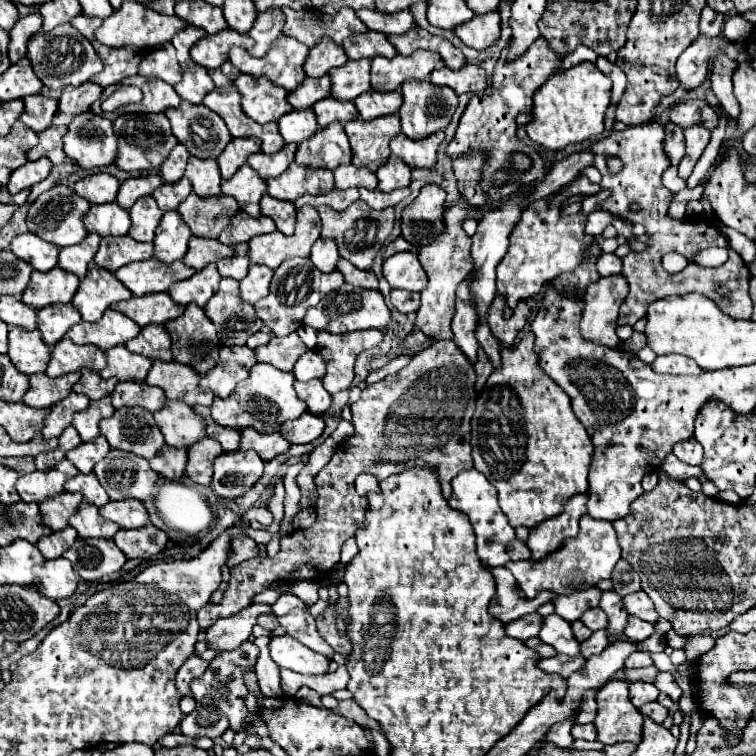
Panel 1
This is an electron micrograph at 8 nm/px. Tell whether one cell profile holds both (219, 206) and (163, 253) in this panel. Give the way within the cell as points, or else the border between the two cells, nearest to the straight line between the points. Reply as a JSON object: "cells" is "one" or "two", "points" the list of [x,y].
{"cells":"two","points":[[177,210],[179,212],[179,215],[181,215],[182,220],[186,223],[186,228],[190,229],[192,236]]}

